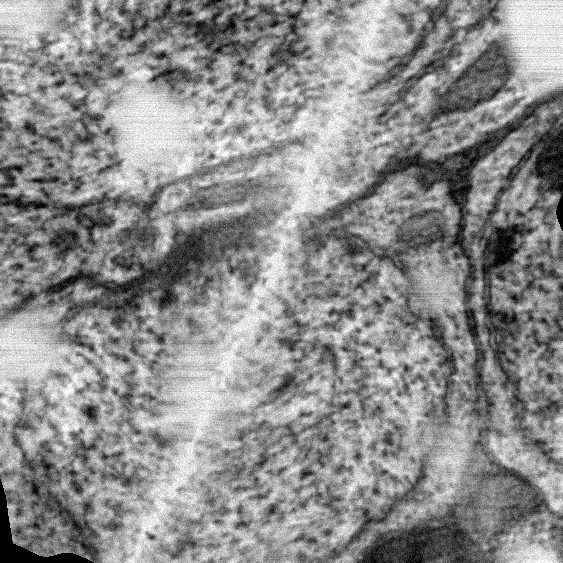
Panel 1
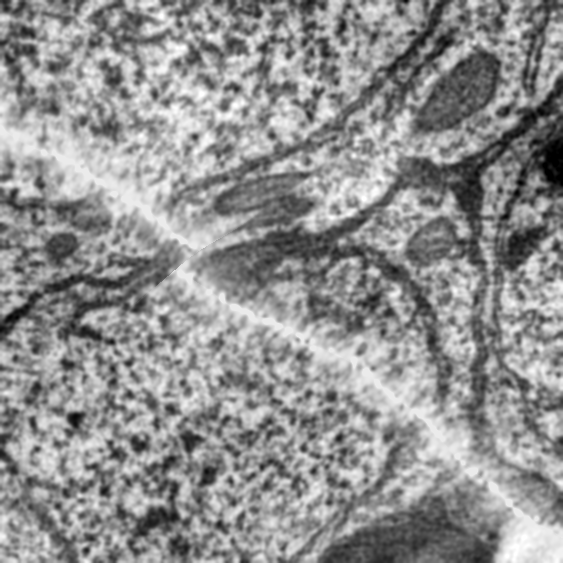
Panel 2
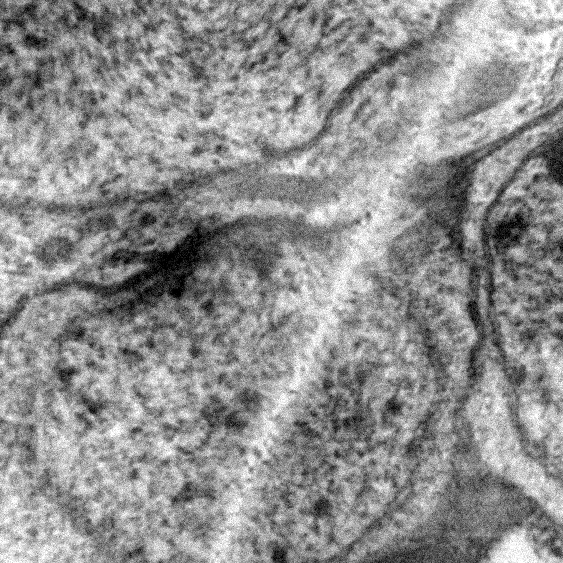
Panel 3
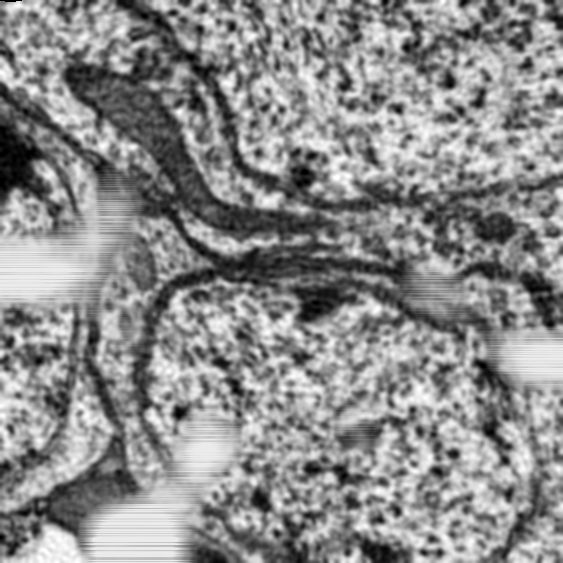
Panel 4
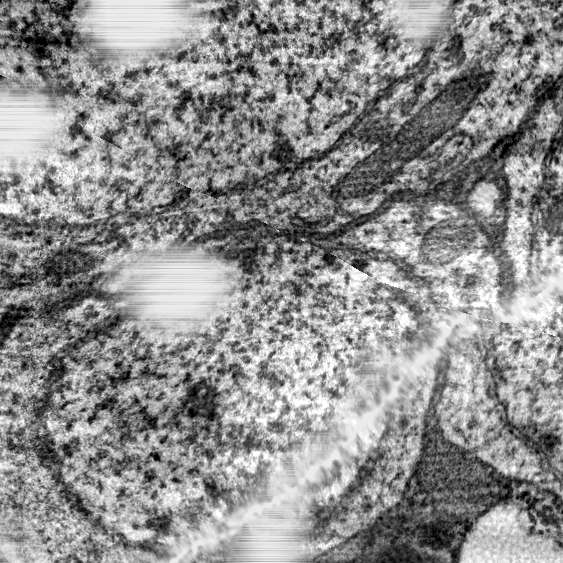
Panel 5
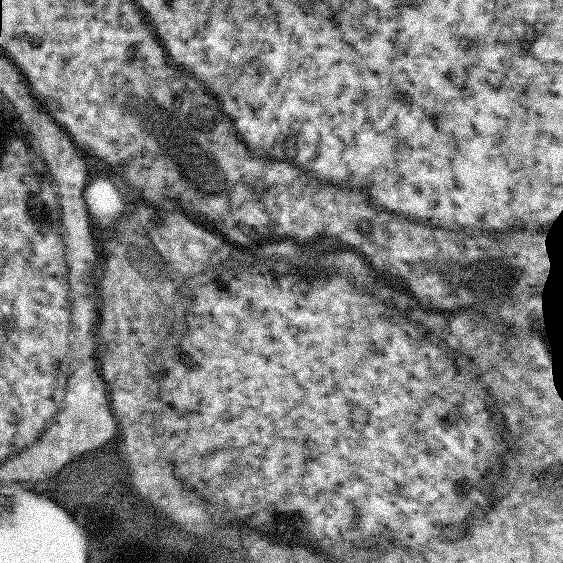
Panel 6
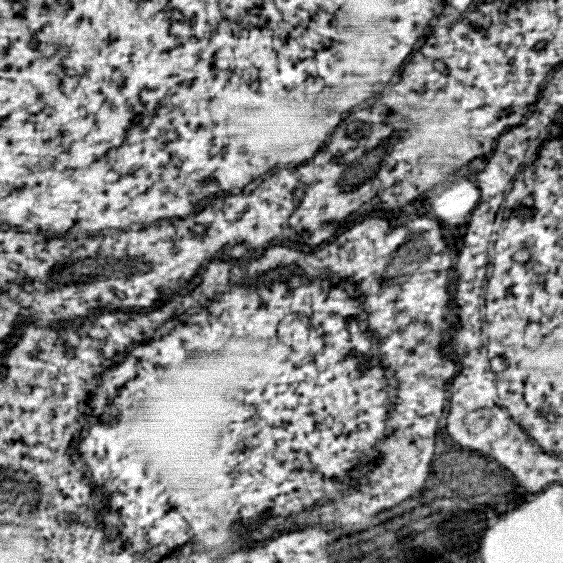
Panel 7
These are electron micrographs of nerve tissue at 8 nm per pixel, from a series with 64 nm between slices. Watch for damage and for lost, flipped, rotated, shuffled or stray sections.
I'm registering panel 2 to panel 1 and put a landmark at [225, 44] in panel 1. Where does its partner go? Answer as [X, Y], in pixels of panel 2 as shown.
[251, 25]

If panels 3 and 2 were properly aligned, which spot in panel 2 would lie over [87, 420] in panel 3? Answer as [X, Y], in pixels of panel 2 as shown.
[67, 431]

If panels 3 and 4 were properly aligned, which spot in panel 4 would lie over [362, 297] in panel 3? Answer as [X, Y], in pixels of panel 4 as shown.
[180, 307]

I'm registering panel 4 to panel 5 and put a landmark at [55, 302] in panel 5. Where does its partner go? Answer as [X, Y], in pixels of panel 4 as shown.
[498, 276]

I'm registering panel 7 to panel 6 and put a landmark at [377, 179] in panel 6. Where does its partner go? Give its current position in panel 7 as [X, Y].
[186, 185]

